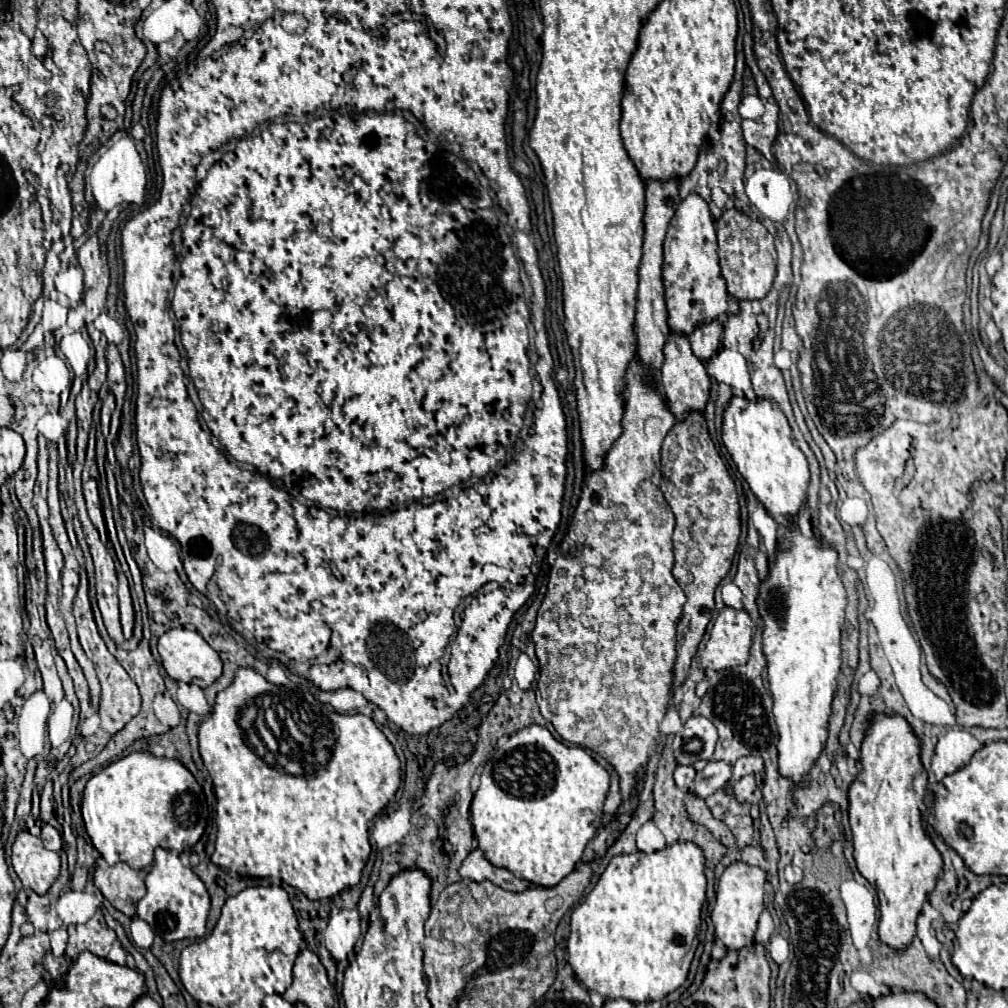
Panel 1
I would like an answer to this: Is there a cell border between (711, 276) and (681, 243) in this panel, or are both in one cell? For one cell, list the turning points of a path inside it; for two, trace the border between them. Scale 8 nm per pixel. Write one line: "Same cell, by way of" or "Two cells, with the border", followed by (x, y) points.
Same cell, by way of (693, 257)

